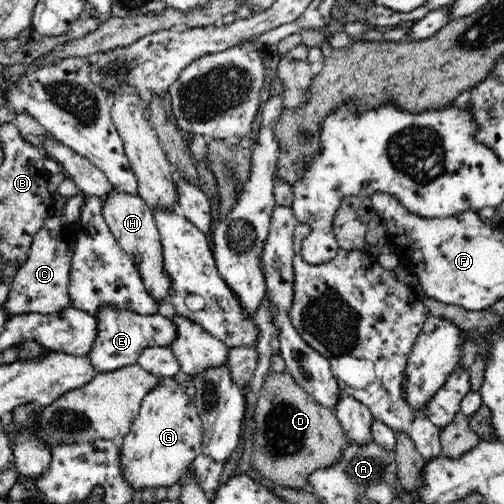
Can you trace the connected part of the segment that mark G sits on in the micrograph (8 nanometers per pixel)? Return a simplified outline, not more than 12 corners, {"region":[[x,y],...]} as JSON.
{"region":[[174,381],[142,401],[119,460],[139,498],[203,453],[202,421]]}

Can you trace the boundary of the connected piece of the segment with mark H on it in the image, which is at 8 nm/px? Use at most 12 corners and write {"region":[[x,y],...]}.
{"region":[[112,190],[102,216],[146,291],[169,300],[162,243],[138,194]]}

